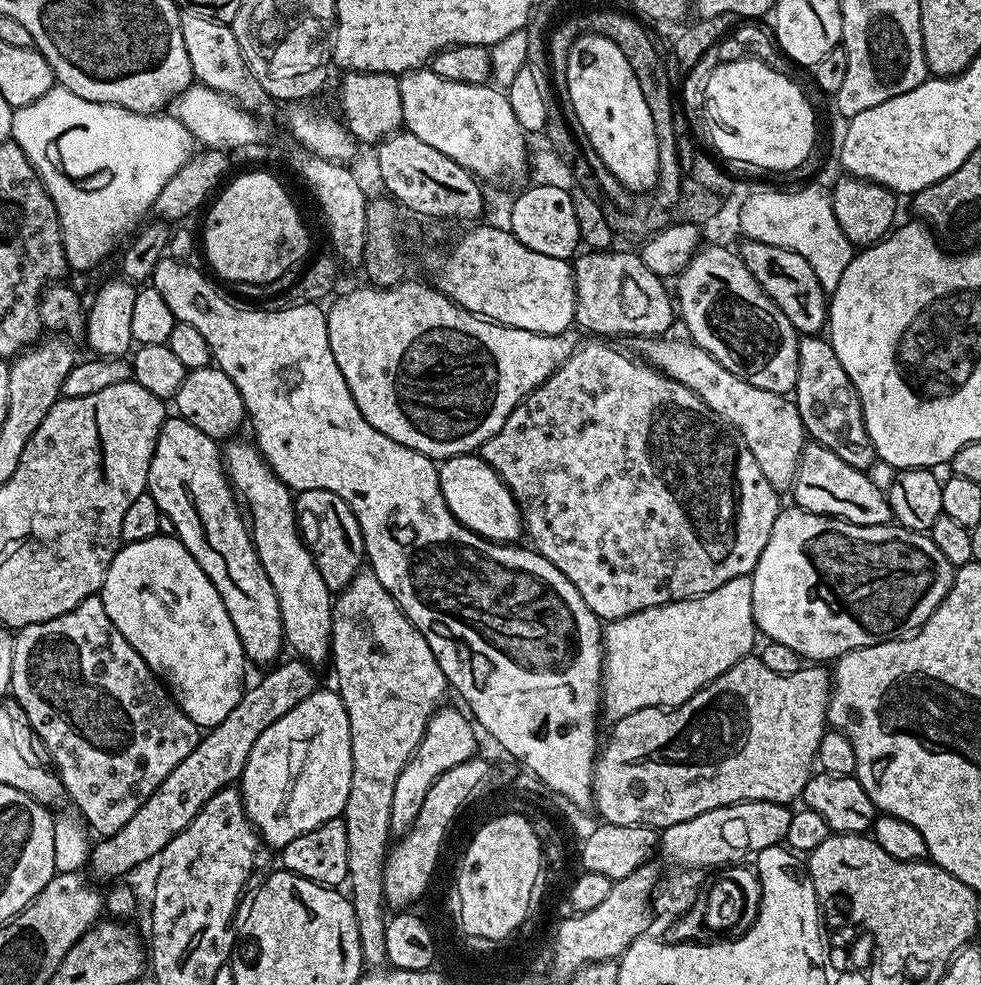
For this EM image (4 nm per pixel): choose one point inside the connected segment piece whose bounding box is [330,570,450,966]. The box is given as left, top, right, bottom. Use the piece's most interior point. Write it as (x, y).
(387, 676)

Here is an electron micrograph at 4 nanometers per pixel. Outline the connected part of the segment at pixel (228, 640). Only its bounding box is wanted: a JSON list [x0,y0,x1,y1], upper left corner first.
[98,534,246,730]

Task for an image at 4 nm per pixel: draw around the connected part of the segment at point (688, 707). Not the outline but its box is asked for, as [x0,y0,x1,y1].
[592,655,832,830]

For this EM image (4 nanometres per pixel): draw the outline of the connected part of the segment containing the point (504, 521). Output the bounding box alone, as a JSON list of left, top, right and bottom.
[439,454,522,544]

